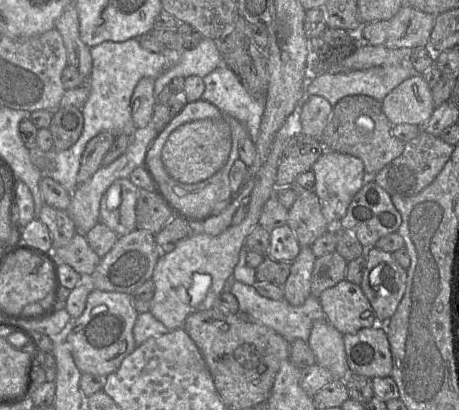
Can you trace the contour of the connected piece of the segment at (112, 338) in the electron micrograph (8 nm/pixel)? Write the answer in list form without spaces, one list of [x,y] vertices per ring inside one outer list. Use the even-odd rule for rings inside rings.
[[[93,289],[88,295],[83,313],[71,321],[65,332],[73,360],[82,373],[107,376],[120,367],[122,361],[137,347],[133,328],[138,316],[131,294]]]

